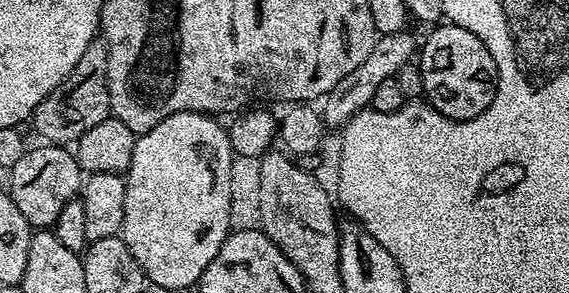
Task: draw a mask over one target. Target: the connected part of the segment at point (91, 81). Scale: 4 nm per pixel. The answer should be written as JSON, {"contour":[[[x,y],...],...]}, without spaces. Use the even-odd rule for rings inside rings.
{"contour":[[[95,36],[92,44],[84,48],[84,56],[80,56],[80,64],[68,72],[68,76],[40,104],[33,112],[32,123],[41,141],[46,144],[74,144],[88,132],[88,128],[96,128],[96,124],[111,117],[110,97],[108,96],[108,48],[106,39]]]}

